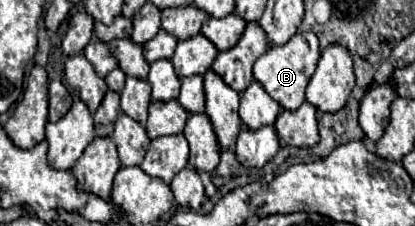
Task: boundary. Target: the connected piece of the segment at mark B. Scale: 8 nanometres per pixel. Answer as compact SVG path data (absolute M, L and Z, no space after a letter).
M295 33L285 45L269 47L253 65L253 77L265 87L265 91L283 107L283 109L297 109L305 101L305 89L315 73L319 61L319 39L315 33Z

